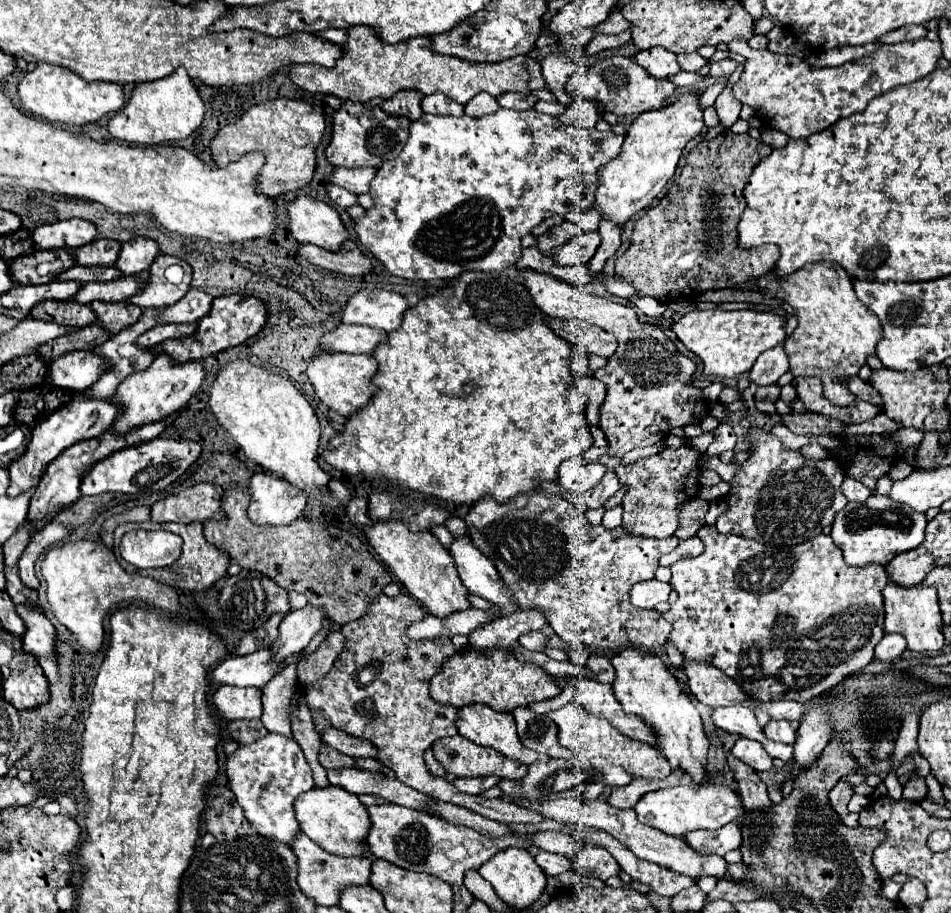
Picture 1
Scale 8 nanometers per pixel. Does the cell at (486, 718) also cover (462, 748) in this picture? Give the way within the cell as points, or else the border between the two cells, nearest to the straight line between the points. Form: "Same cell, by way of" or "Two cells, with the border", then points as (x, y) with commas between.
Two cells, with the border (458, 734), (478, 745), (495, 749), (508, 759), (513, 759), (527, 765)

